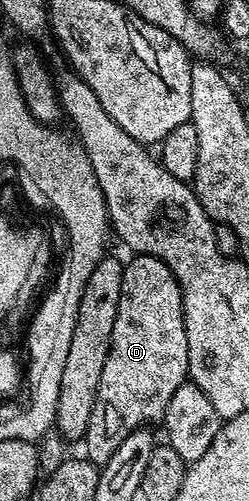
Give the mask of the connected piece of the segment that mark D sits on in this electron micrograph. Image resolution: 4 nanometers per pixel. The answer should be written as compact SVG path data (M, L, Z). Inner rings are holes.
M142 255L131 257L130 261L126 260L124 262L123 291L119 295L119 307L115 315L115 331L111 331L111 347L107 351L107 363L103 363L103 375L99 375L99 387L95 395L95 407L91 411L91 423L87 423L87 431L83 438L84 456L98 467L108 463L111 455L115 455L119 443L123 443L123 439L127 439L127 435L131 435L136 429L152 426L152 421L160 422L167 411L167 403L171 403L171 395L175 395L175 391L179 391L179 387L186 384L189 377L189 344L187 343L187 331L185 330L184 300L181 298L180 283L167 267L167 263L159 258Z

